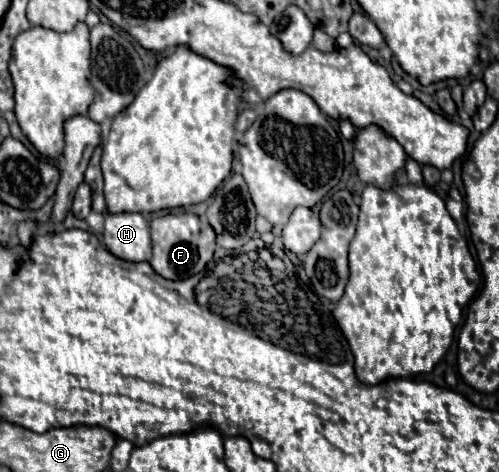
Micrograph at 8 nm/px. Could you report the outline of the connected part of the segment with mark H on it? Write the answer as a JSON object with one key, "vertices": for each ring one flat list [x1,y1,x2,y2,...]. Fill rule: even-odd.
{"vertices":[[139,212,105,214,105,246,119,258,129,262,151,260,149,222]]}

